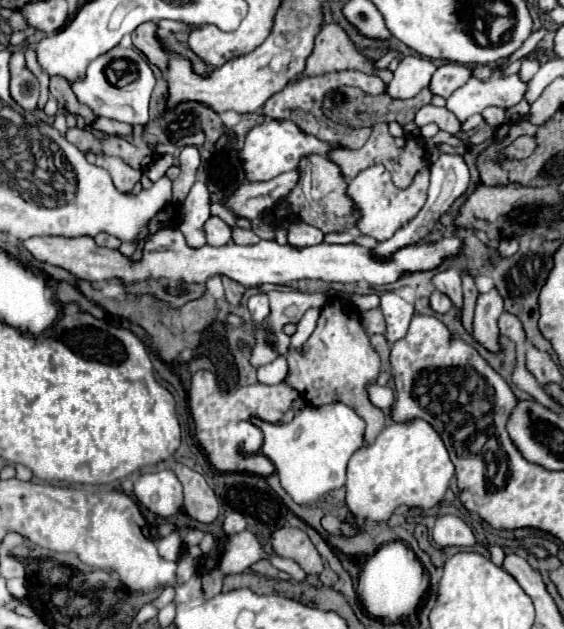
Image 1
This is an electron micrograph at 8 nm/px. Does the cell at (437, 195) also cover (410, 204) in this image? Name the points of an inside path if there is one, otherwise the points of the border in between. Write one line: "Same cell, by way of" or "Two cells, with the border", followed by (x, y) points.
Two cells, with the border (391, 239), (396, 232), (400, 231), (400, 228), (411, 222), (424, 207), (425, 201), (428, 199), (431, 178), (429, 165)

